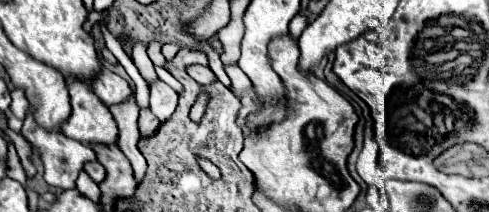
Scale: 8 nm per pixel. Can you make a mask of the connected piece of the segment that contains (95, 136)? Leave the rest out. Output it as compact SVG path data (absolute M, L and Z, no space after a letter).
M66 78L66 82L72 114L62 132L82 144L118 144L118 126L104 102L84 82L74 82L74 78Z

